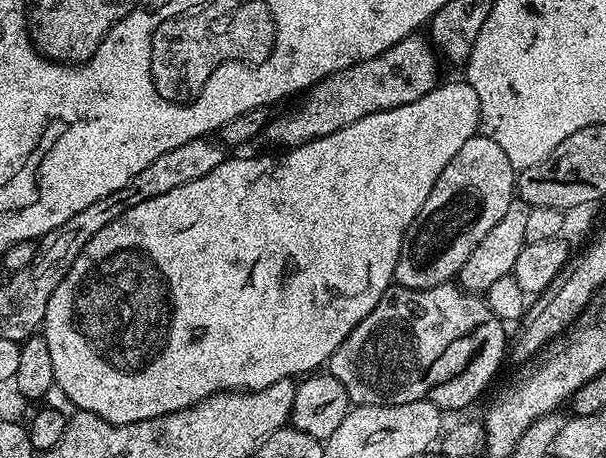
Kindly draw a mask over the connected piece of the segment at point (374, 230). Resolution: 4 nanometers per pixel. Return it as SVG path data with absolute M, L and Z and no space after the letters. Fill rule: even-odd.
M466 80L446 82L438 84L433 90L426 92L426 96L422 96L422 100L414 100L414 104L402 104L393 110L383 110L382 112L374 112L370 116L362 116L362 120L358 120L346 128L338 128L338 132L330 132L330 136L315 138L301 146L285 149L283 152L277 153L280 154L277 158L225 157L224 162L218 164L218 168L214 168L214 172L206 172L206 176L202 176L198 180L190 180L190 184L170 188L170 192L162 192L162 196L142 200L142 204L134 204L134 208L126 208L126 212L122 212L122 216L110 220L110 224L106 224L106 228L102 228L102 232L96 233L78 252L78 256L74 260L74 264L70 264L66 276L58 284L58 288L54 288L54 296L50 296L50 304L46 304L46 316L44 317L42 333L47 346L50 347L50 360L54 364L55 389L57 391L61 390L73 402L73 407L76 410L91 410L94 416L98 416L115 426L121 426L122 424L134 424L142 420L150 420L170 412L188 410L194 404L209 398L211 394L261 390L270 384L278 384L278 380L295 379L296 374L307 376L319 371L327 363L328 357L338 348L338 344L342 344L342 340L346 340L346 336L350 336L350 332L354 332L356 325L372 311L374 304L378 304L378 300L382 300L382 296L389 286L393 285L396 261L400 255L402 240L404 234L410 228L414 216L418 216L422 204L426 204L426 196L430 196L430 188L434 188L442 168L446 168L446 164L450 164L450 160L454 160L458 148L462 148L462 144L466 144L466 140L477 137L480 128L478 92L474 92L474 88Z

